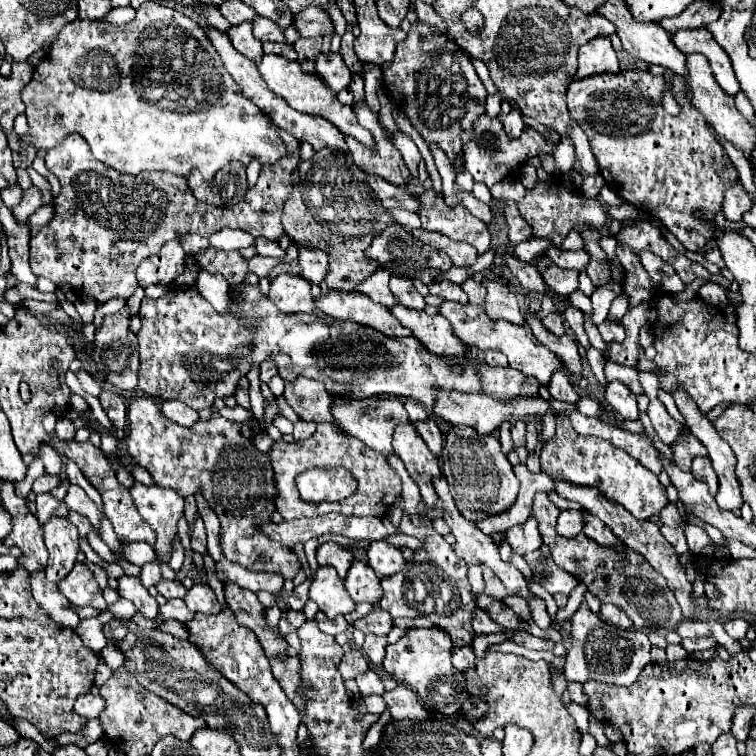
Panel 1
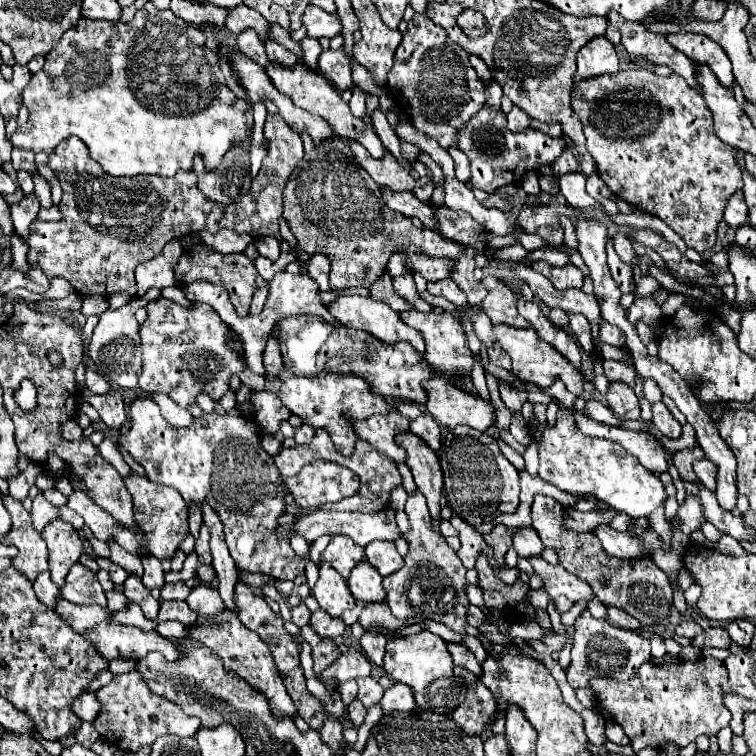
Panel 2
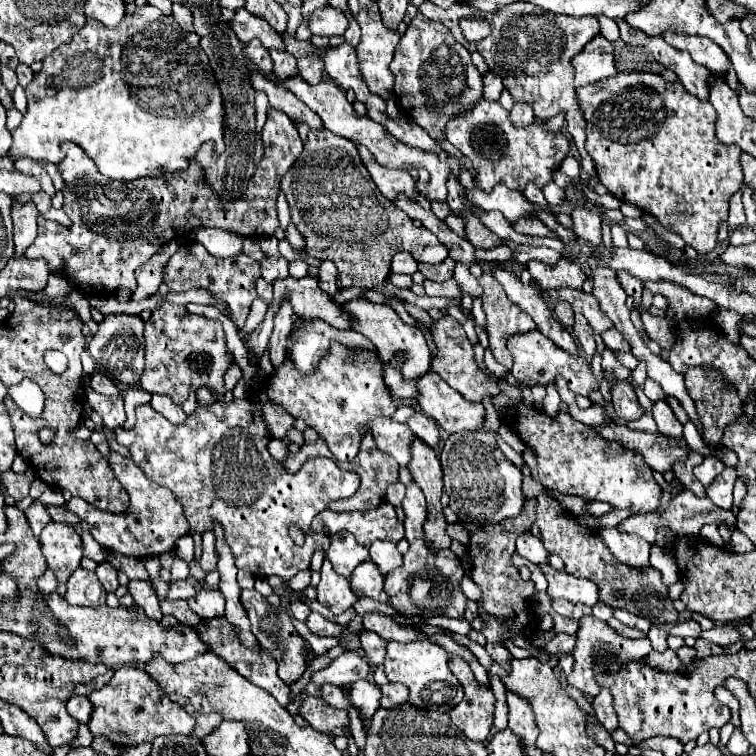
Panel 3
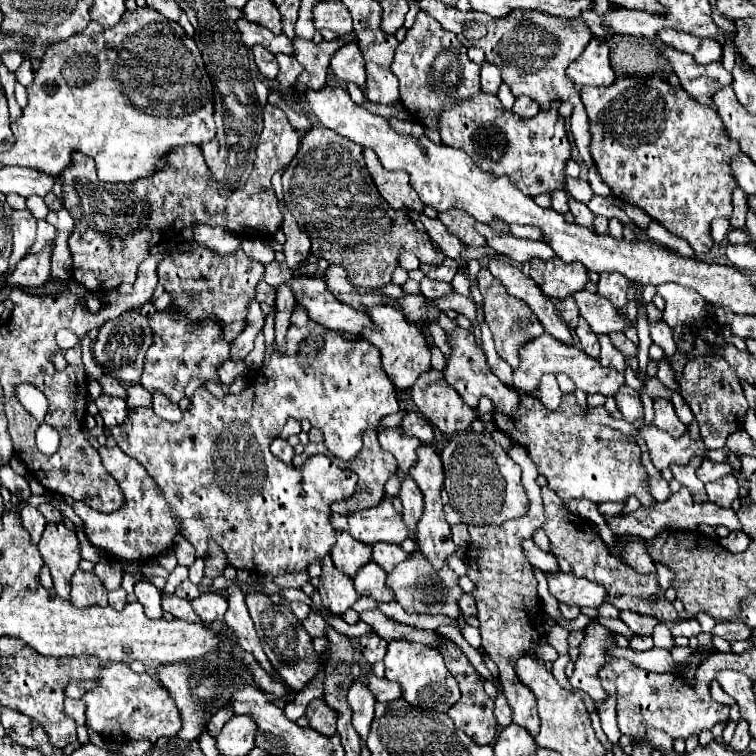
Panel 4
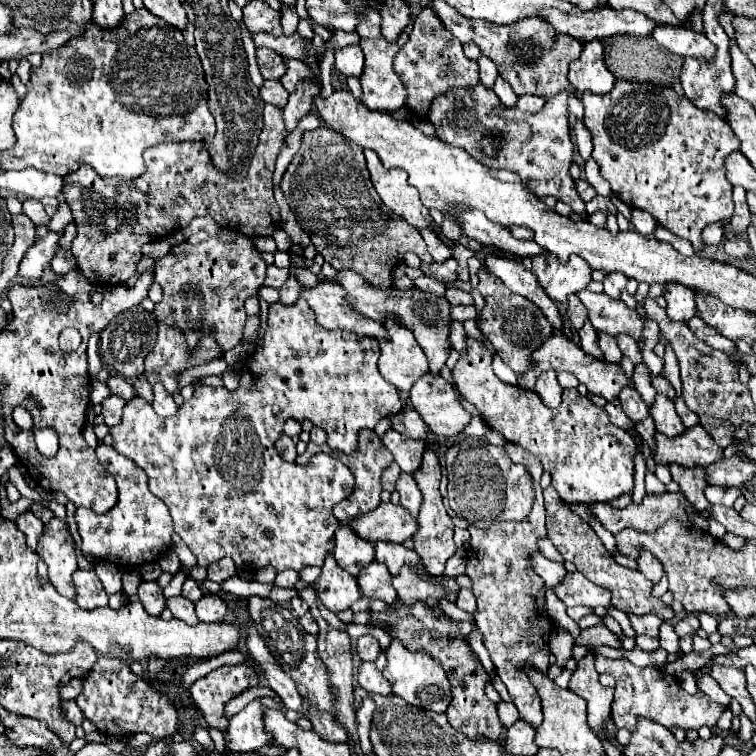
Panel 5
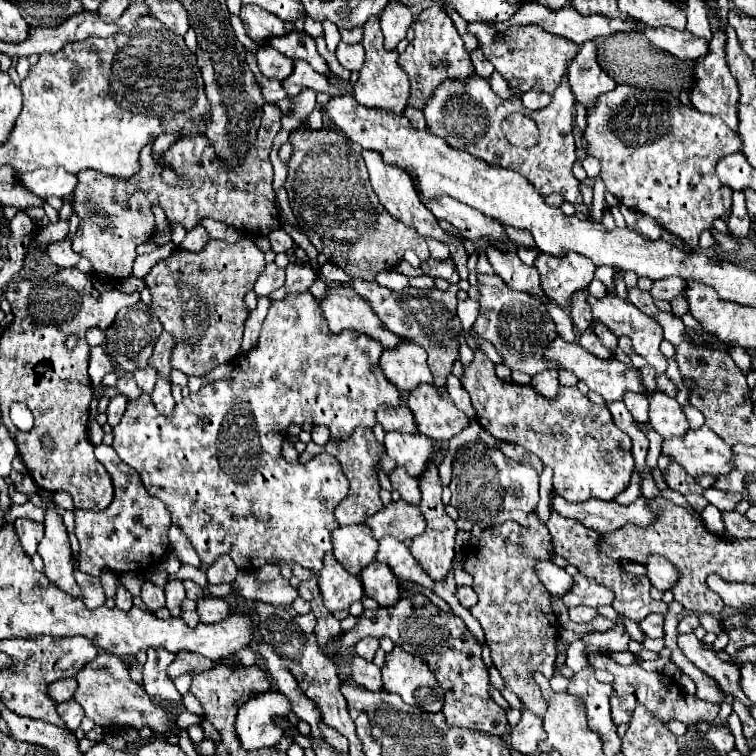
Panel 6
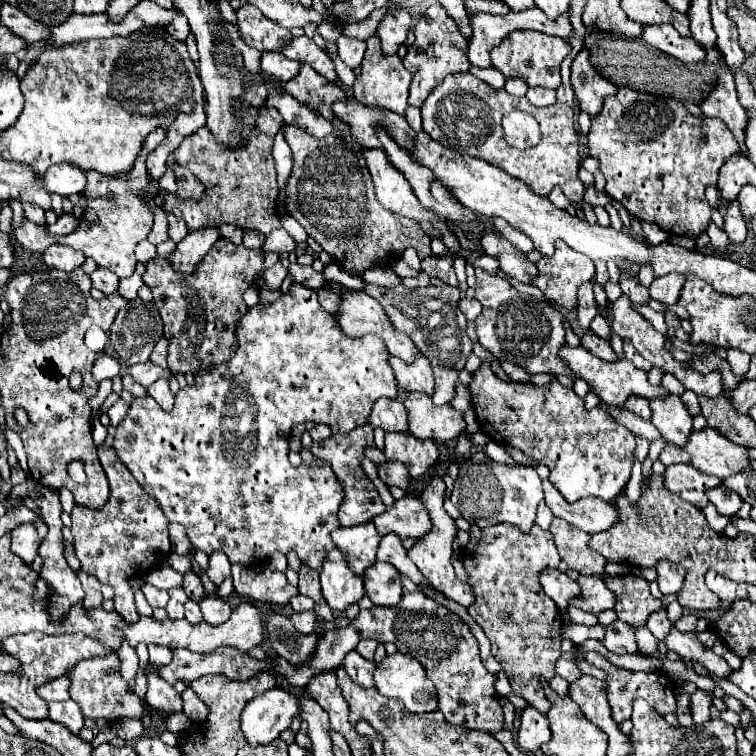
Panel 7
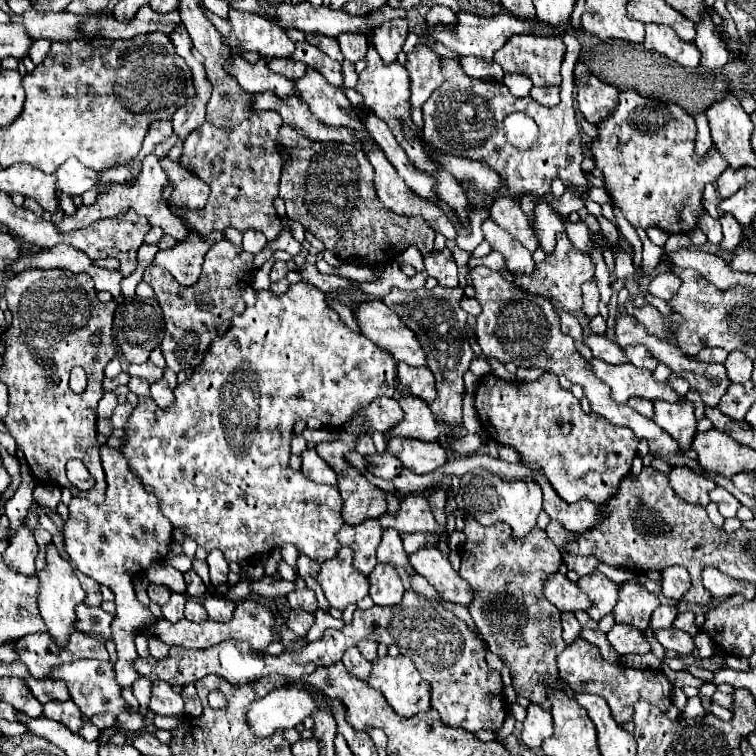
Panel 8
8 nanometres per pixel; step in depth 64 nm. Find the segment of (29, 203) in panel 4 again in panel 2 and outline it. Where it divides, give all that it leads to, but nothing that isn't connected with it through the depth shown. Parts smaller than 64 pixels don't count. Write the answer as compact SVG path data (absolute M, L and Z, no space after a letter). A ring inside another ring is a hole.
M46 180L36 184L36 188L34 188L34 194L38 196L38 200L40 200L40 206L44 206L44 208L50 208L50 206L52 206L52 198L50 198L50 184L48 184Z

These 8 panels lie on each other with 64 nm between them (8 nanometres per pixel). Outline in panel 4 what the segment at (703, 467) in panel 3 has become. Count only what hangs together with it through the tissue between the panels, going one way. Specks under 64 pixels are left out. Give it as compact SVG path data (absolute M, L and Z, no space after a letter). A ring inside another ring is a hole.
M708 458L704 459L702 462L702 466L697 470L697 477L706 484L706 482L714 482L714 480L718 480L718 478L722 478L724 474L732 474L734 470L730 468L730 464L728 462L714 462L714 460L708 460Z

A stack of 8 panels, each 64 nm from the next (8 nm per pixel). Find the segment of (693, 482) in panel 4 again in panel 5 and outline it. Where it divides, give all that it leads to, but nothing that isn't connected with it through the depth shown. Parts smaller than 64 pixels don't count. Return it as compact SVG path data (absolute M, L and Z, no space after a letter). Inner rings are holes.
M670 464L672 480L680 484L680 490L686 492L688 500L694 504L694 508L706 508L710 502L704 496L704 488L708 486L704 478L704 468L680 468L678 464Z

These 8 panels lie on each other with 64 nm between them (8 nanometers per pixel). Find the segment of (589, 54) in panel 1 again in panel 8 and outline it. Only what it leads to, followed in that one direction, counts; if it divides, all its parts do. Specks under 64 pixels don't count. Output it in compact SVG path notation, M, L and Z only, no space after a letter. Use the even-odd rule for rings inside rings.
M578 60L574 68L574 84L580 112L592 124L604 120L604 116L608 116L608 112L618 102L618 90L596 78L594 74L590 74L590 70L582 60Z

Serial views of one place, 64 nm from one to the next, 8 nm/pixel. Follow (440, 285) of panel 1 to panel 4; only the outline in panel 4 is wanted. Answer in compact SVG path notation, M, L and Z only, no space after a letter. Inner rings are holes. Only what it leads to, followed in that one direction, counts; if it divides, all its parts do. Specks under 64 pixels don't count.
M424 278L424 280L420 282L420 290L422 290L422 294L424 294L426 298L440 298L440 296L452 292L454 288L452 288L452 284L448 284L448 282L438 282L438 280L432 280L432 278Z

